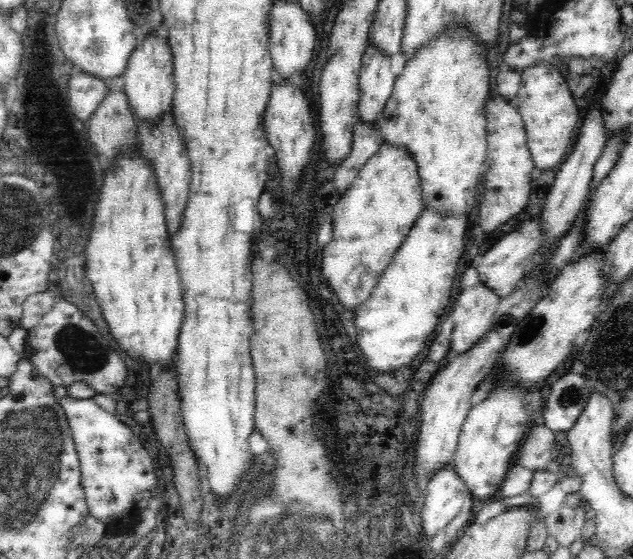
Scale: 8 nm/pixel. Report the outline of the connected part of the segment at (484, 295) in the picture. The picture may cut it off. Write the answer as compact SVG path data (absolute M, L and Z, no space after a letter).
M469 278L457 298L457 304L451 308L454 322L450 336L452 356L469 350L488 332L500 300L490 286Z

